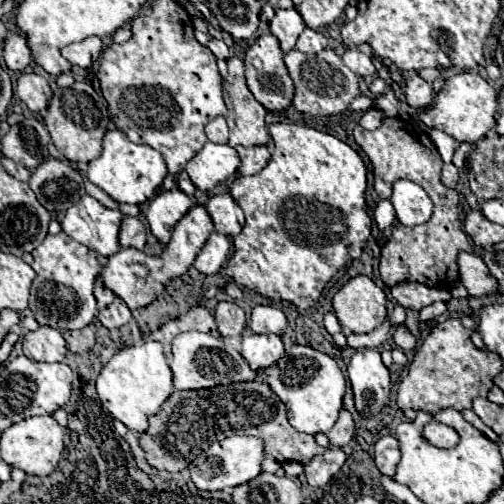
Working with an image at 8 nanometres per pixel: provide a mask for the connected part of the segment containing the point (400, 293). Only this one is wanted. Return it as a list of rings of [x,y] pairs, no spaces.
[[[412,281],[398,283],[396,287],[390,289],[390,293],[398,301],[398,305],[402,305],[406,309],[414,309],[414,311],[420,311],[422,307],[426,307],[434,301],[448,301],[452,297],[450,291],[446,291],[446,289],[426,287],[422,283],[412,283]]]

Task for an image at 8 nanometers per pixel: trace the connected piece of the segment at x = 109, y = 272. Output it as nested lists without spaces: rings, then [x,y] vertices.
[[[194,205],[178,221],[178,225],[172,231],[170,243],[164,247],[164,251],[160,255],[146,255],[144,251],[138,251],[134,247],[126,247],[126,249],[120,249],[118,253],[114,253],[112,257],[108,257],[106,267],[102,271],[104,285],[110,291],[114,291],[120,299],[124,299],[124,303],[132,311],[150,305],[152,301],[156,301],[164,293],[168,281],[184,275],[192,267],[196,255],[200,253],[202,245],[206,243],[206,239],[212,231],[214,231],[214,225],[212,225],[206,209],[200,205]]]

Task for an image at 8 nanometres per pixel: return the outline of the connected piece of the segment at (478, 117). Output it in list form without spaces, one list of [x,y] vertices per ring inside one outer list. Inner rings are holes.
[[[464,71],[464,73],[458,73],[446,79],[444,87],[440,89],[440,93],[434,99],[434,107],[422,113],[414,113],[412,119],[420,119],[428,127],[440,129],[448,133],[450,137],[454,137],[456,141],[476,143],[496,125],[496,119],[494,119],[496,111],[498,111],[498,97],[496,97],[494,87],[486,79],[482,79],[478,73]]]

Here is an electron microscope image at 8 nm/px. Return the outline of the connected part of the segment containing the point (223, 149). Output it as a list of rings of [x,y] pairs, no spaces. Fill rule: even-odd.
[[[208,141],[196,153],[196,157],[186,163],[186,173],[200,191],[208,191],[214,189],[220,181],[226,181],[230,175],[234,175],[238,167],[240,157],[234,147],[230,147],[228,143],[222,145]]]

